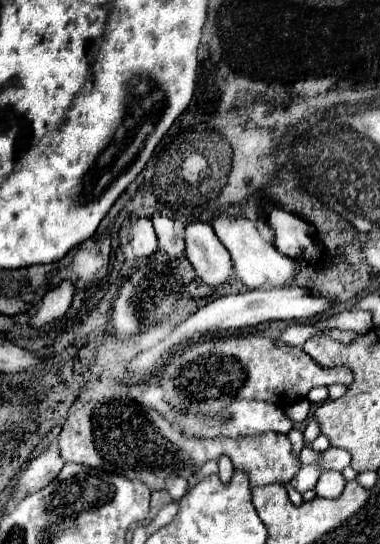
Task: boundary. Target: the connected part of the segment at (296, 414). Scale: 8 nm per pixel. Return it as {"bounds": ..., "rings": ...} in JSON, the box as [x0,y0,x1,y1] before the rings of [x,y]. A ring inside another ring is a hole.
{"bounds":[284,400,310,424],"rings":[[[300,400],[296,404],[290,404],[284,412],[286,412],[286,416],[290,416],[294,420],[294,424],[300,424],[300,422],[306,420],[308,408],[310,408],[310,402],[308,400]]]}

